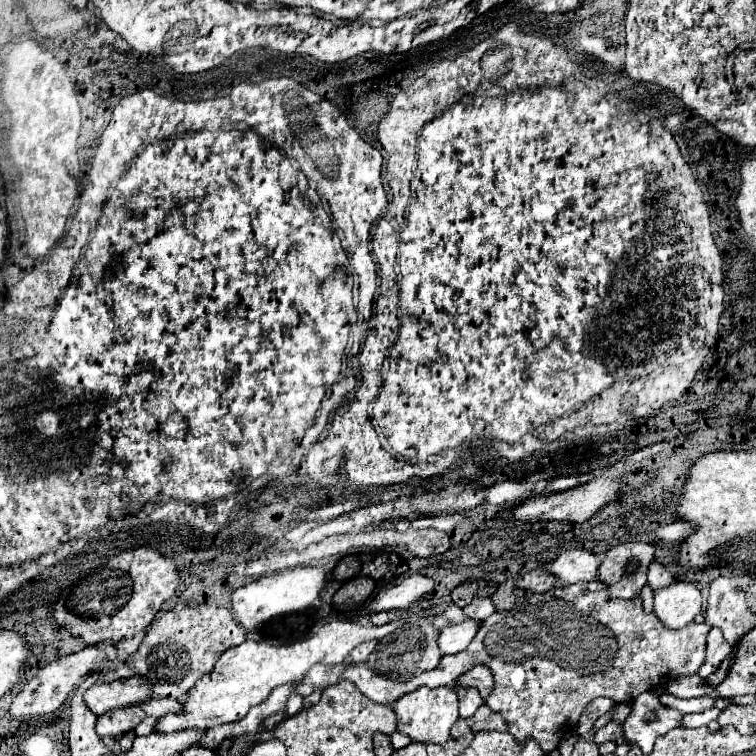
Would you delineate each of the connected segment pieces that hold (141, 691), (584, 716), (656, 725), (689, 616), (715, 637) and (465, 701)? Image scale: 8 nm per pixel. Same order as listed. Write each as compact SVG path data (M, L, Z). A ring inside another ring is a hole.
M129 677L113 683L91 685L85 691L83 701L87 707L91 707L95 715L101 715L117 707L127 707L137 701L145 701L149 697L151 697L151 683L143 677Z
M597 697L597 699L593 699L593 701L583 709L583 713L581 713L581 719L579 719L579 725L577 725L577 733L579 733L581 737L585 737L585 735L593 729L595 721L597 721L601 715L605 715L611 707L613 707L613 701L607 699L607 697Z
M653 691L639 695L633 703L633 711L627 717L625 725L625 743L637 745L643 753L649 753L655 745L655 739L665 735L669 729L681 727L683 713L661 705L659 697Z
M677 581L655 591L655 615L669 629L681 629L701 611L701 593L689 581Z
M711 629L709 639L707 639L707 659L705 665L699 669L701 677L709 677L711 673L717 671L719 663L731 653L731 645L725 641L721 629Z
M457 685L455 691L457 691L457 697L459 697L459 715L471 717L477 711L477 707L483 703L481 695L473 687L459 687Z

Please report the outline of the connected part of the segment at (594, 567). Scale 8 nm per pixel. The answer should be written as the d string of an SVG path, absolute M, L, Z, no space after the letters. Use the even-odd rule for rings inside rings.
M569 549L551 563L551 573L559 579L559 585L573 585L577 581L597 579L599 577L599 565L601 565L601 559L595 553L585 551L585 549Z

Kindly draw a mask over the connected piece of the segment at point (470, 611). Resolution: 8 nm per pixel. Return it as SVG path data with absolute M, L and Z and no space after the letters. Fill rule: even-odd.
M483 597L483 599L477 599L477 601L471 601L469 605L463 607L463 615L469 617L469 619L475 619L475 621L485 621L489 615L493 615L497 609L493 605L493 599L491 597Z

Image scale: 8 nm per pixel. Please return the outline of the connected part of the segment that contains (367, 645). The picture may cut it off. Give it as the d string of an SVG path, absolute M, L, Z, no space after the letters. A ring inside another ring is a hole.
M373 639L373 641L365 641L365 643L361 643L361 645L357 645L351 653L349 653L349 661L353 661L353 663L365 663L367 661L367 657L375 651L375 647L377 647L377 639Z

